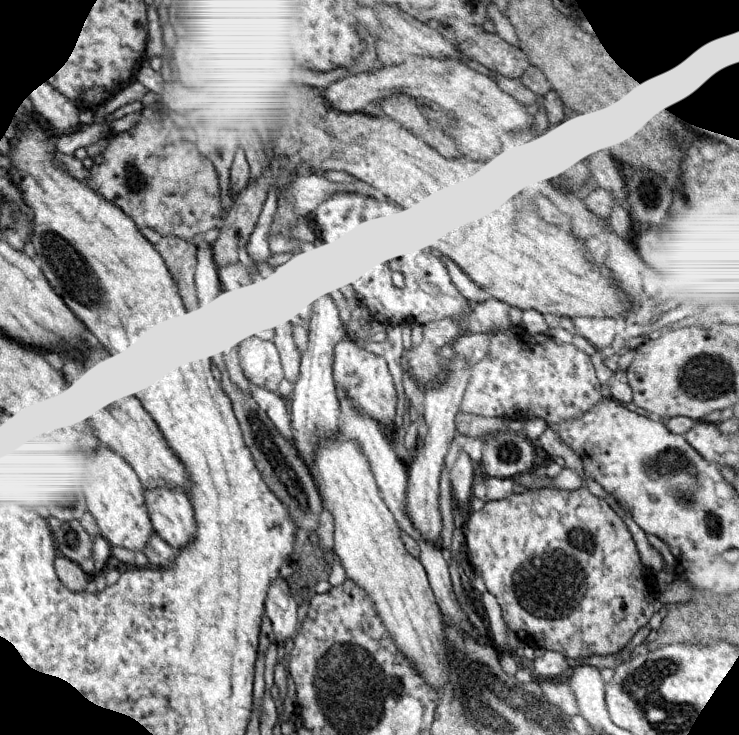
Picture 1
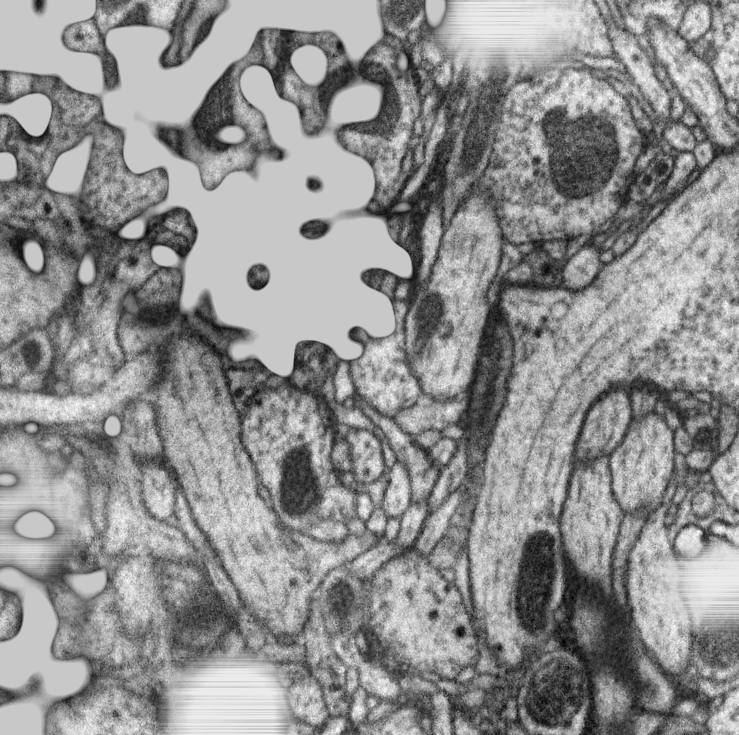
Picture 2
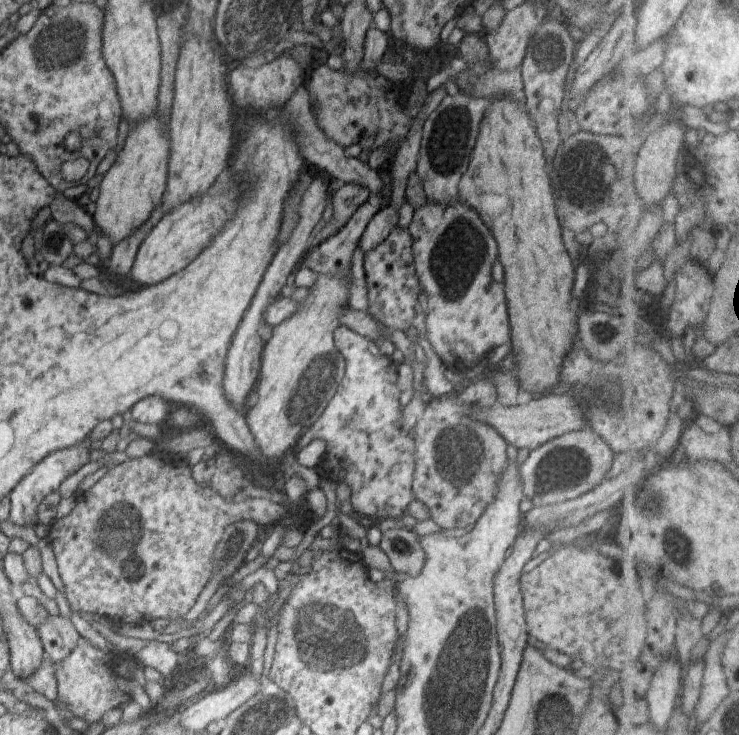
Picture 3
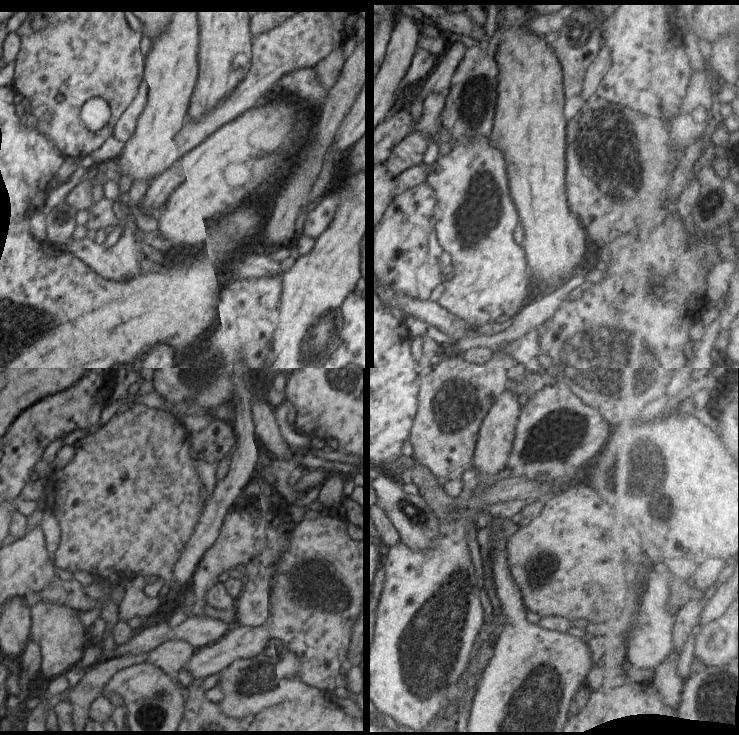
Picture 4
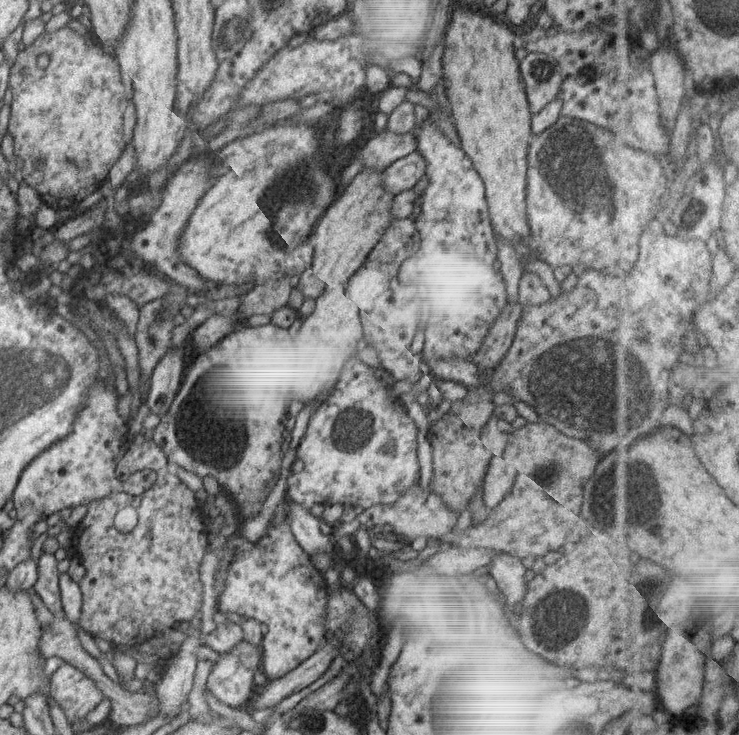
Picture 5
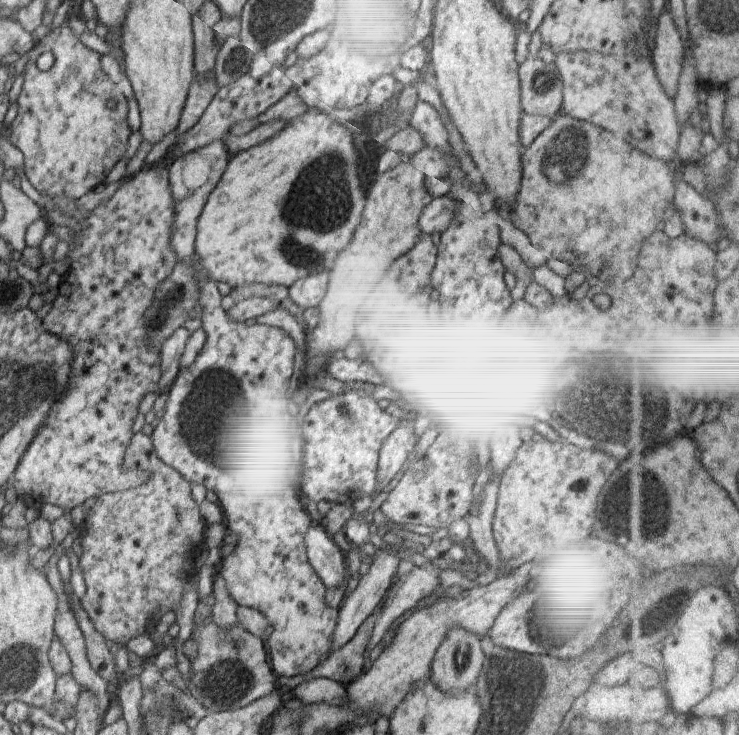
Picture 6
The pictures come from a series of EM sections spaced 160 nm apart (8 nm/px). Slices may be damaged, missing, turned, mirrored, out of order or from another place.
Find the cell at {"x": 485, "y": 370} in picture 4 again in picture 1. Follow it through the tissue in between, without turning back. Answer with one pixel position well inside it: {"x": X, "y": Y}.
{"x": 522, "y": 376}

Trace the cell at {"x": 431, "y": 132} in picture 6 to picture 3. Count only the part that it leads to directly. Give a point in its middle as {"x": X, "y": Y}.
{"x": 453, "y": 251}

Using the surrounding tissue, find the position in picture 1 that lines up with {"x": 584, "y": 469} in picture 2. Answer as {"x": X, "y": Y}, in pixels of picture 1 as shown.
{"x": 147, "y": 440}

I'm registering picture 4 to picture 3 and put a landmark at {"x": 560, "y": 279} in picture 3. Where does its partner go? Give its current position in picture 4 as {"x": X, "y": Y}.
{"x": 575, "y": 248}

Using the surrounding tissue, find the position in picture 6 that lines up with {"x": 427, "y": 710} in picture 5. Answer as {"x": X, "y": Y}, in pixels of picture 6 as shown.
{"x": 427, "y": 707}

